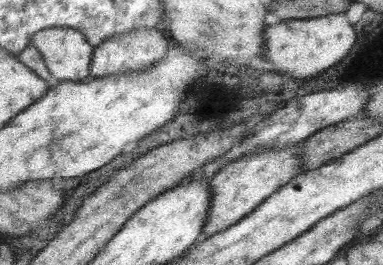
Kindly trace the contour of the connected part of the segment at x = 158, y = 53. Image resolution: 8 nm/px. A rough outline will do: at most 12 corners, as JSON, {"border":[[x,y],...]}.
{"border":[[142,27],[94,49],[90,78],[151,69],[172,41]]}

